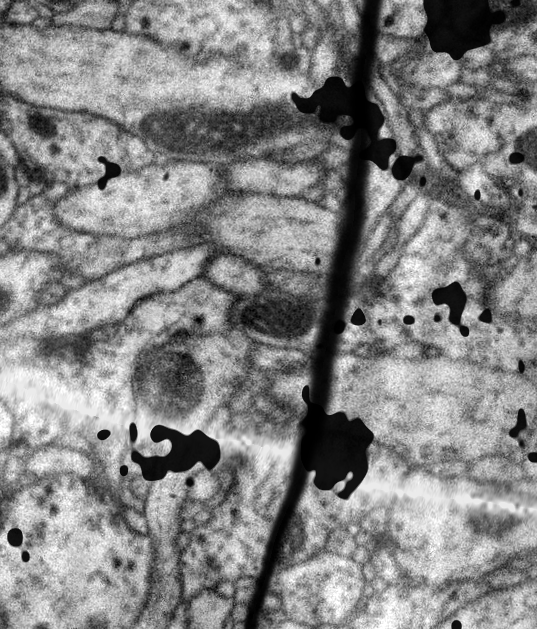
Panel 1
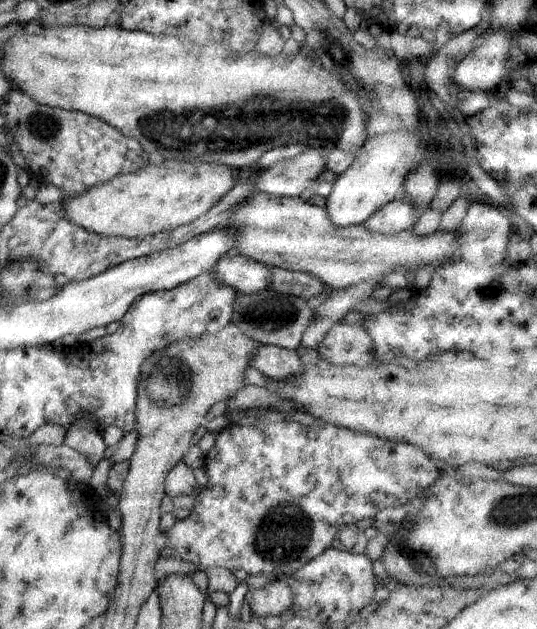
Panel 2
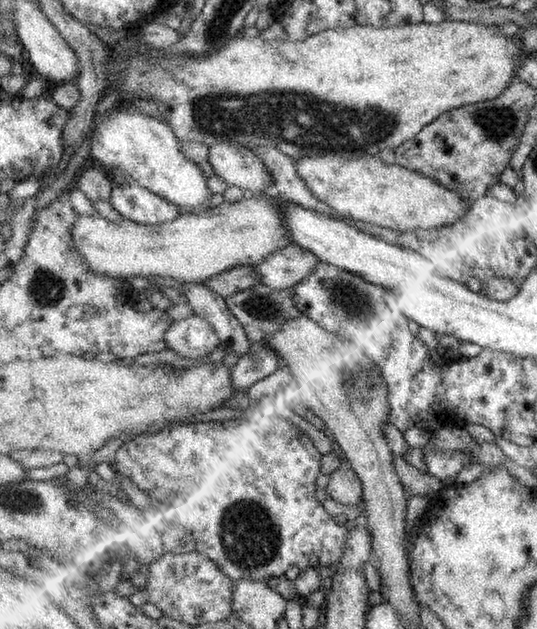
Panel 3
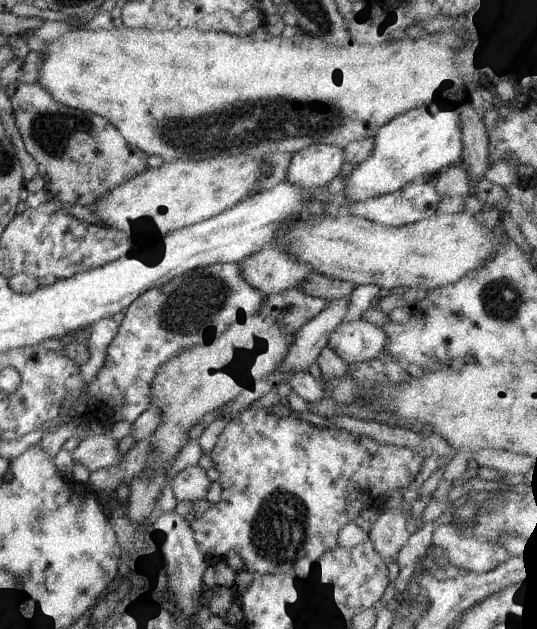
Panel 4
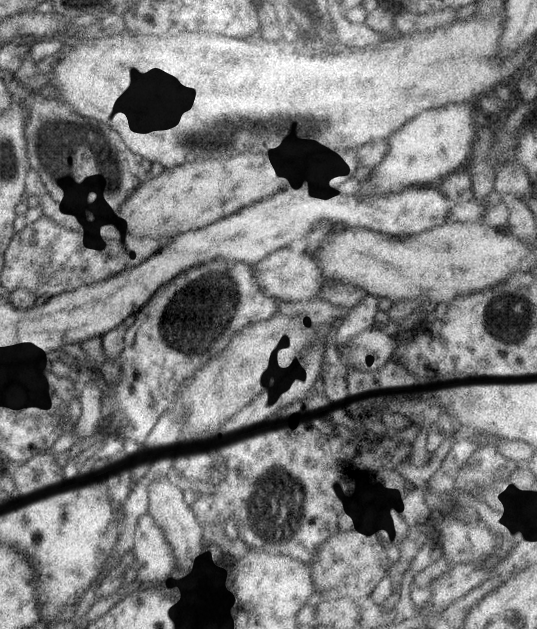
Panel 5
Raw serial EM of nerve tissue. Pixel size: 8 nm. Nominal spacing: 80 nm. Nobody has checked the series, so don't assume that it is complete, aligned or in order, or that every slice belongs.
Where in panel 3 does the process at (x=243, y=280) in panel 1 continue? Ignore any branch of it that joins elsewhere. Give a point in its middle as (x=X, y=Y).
(x=281, y=270)

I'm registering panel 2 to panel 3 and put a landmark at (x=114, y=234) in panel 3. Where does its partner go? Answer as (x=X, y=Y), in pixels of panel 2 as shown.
(x=429, y=239)

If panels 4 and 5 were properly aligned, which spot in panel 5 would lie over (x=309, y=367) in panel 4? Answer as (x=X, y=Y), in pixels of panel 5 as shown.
(x=311, y=380)

